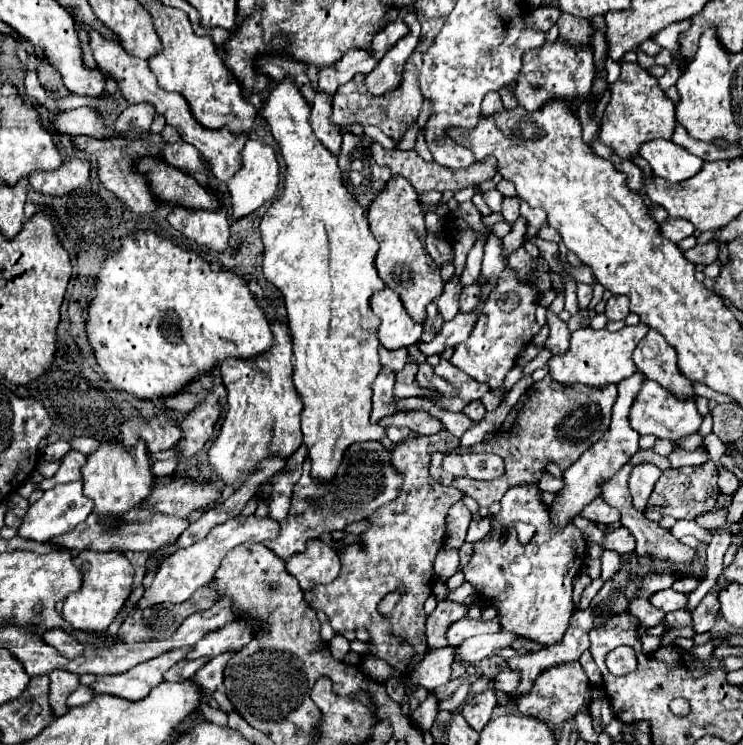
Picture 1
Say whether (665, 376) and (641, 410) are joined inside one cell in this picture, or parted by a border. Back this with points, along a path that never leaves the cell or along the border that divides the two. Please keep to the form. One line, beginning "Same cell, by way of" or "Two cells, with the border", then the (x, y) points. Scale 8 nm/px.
Two cells, with the border (645, 379), (657, 382), (665, 388), (665, 391), (670, 392), (676, 398), (684, 400), (695, 399)

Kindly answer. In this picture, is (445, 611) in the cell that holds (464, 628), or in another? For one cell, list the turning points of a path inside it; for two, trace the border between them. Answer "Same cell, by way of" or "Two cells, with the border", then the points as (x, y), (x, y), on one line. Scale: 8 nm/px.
Two cells, with the border (449, 645), (447, 633), (450, 629), (450, 626), (452, 626), (452, 624), (455, 624), (458, 620), (467, 617)

